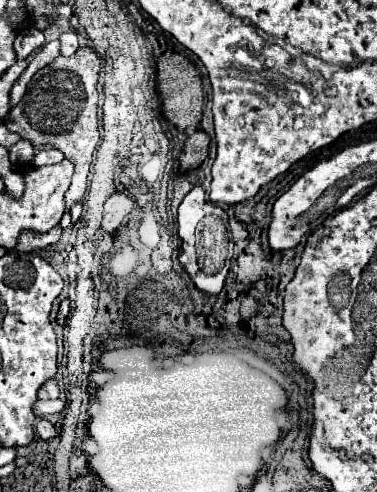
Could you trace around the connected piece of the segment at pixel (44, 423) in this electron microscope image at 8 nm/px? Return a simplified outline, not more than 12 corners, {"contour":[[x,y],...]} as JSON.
{"contour":[[47,419],[37,423],[37,433],[43,441],[57,435],[53,423]]}

